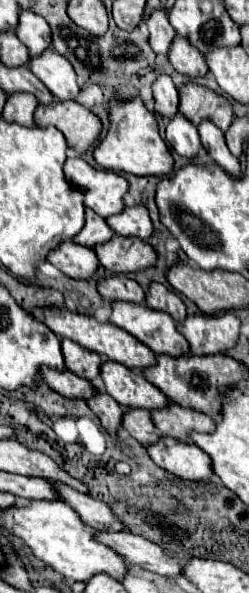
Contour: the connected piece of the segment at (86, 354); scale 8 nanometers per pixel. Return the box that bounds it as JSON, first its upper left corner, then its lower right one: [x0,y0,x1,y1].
[61,340,103,380]

